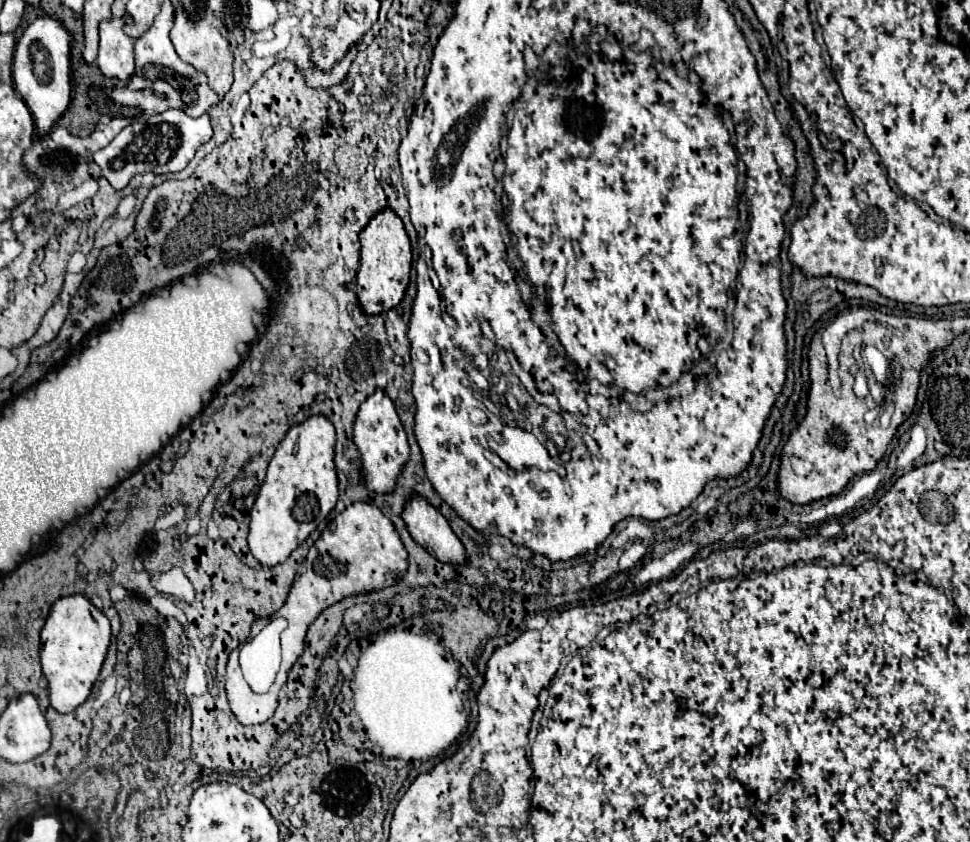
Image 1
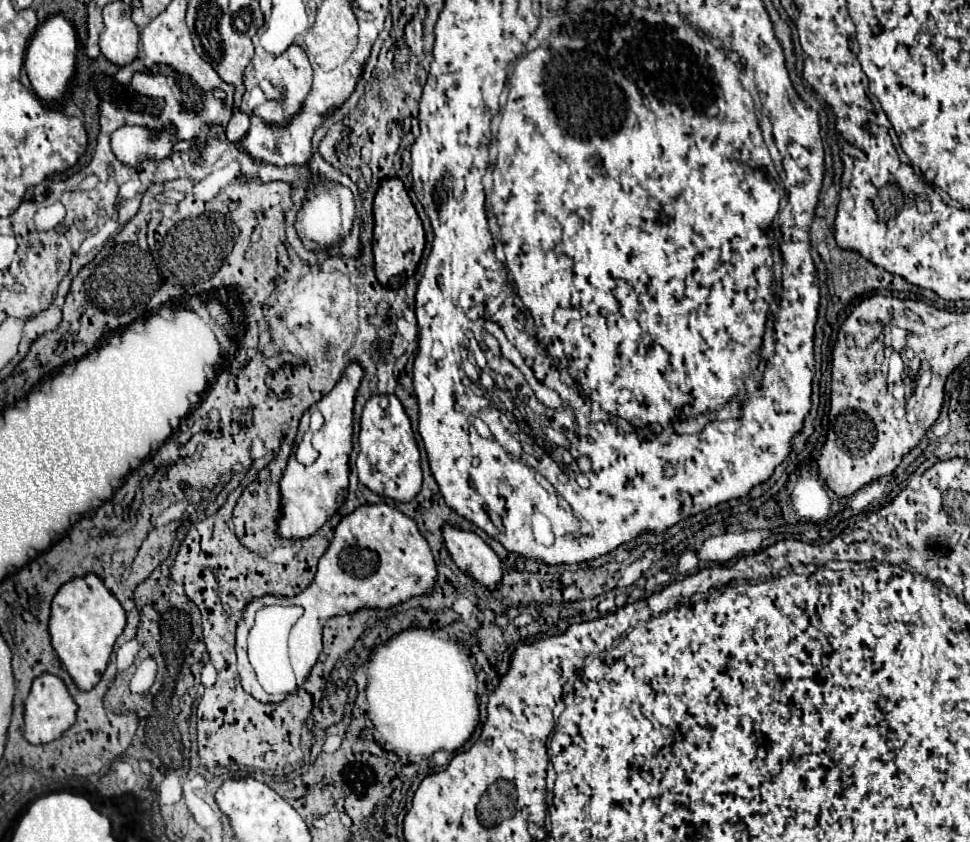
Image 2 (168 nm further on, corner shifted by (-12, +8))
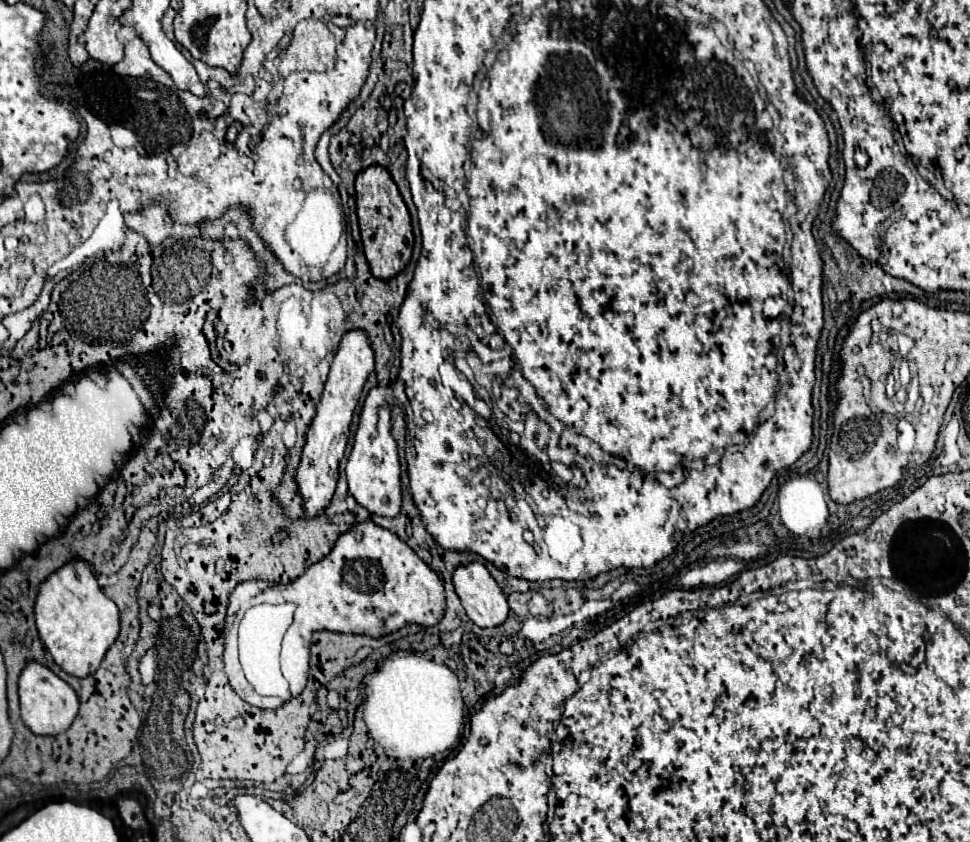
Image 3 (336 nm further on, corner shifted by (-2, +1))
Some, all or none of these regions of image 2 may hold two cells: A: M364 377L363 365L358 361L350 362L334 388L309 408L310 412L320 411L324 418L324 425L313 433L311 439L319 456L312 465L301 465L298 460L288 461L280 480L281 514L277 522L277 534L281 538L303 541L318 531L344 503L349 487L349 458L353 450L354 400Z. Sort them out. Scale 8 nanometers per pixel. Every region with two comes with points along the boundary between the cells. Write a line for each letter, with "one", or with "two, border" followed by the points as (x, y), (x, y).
A: one

